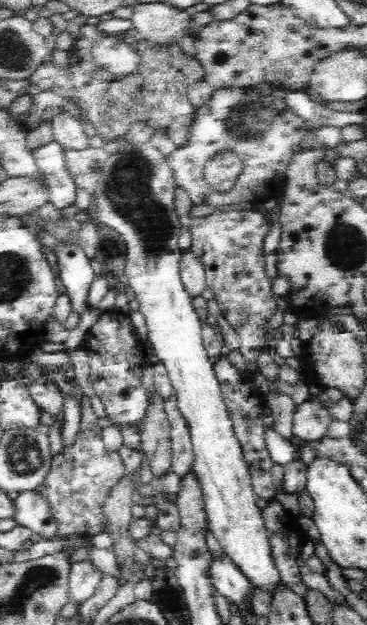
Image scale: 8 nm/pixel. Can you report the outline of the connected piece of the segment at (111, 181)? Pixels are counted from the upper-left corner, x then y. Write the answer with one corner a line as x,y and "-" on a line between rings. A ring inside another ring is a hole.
123,142
117,153
108,157
103,171
101,184
95,187
92,202
96,205
99,224
115,229
126,242
126,261
124,272
128,284
135,293
139,311
145,317
147,339
150,340
154,353
164,364
168,379
176,396
176,407
184,418
193,449
193,476
201,488
208,531
220,544
224,554
244,572
252,582
252,587
259,587
272,592
273,586
280,579
272,558
268,533
263,521
262,509
256,505
258,500
253,489
252,477
248,462
243,456
243,449
236,437
227,405
223,400
220,382
214,371
203,344
202,322
193,306
193,299
186,292
180,276
180,246
178,240
183,223
174,207
174,187
176,187
172,168
167,157
160,154
152,143
135,144

